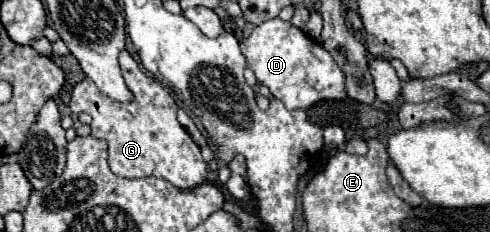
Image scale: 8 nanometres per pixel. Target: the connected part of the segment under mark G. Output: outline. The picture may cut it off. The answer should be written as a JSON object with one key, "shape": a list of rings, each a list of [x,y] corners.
{"shape":[[[120,51],[122,77],[132,91],[130,103],[120,103],[96,89],[90,79],[74,85],[70,109],[72,113],[86,111],[92,117],[92,135],[108,143],[110,169],[126,179],[134,177],[162,177],[178,189],[192,189],[206,181],[208,165],[200,155],[200,147],[192,141],[188,131],[176,119],[176,101],[168,87],[160,85],[140,71],[138,63],[128,51]]]}

